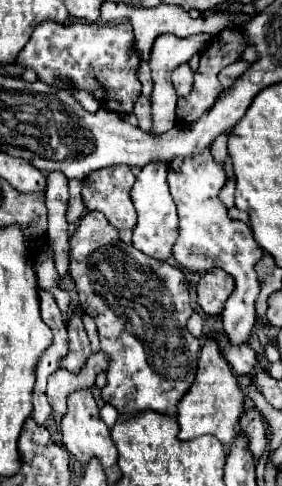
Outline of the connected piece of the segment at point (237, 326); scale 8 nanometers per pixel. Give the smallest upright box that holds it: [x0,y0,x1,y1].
[168,149,262,345]

